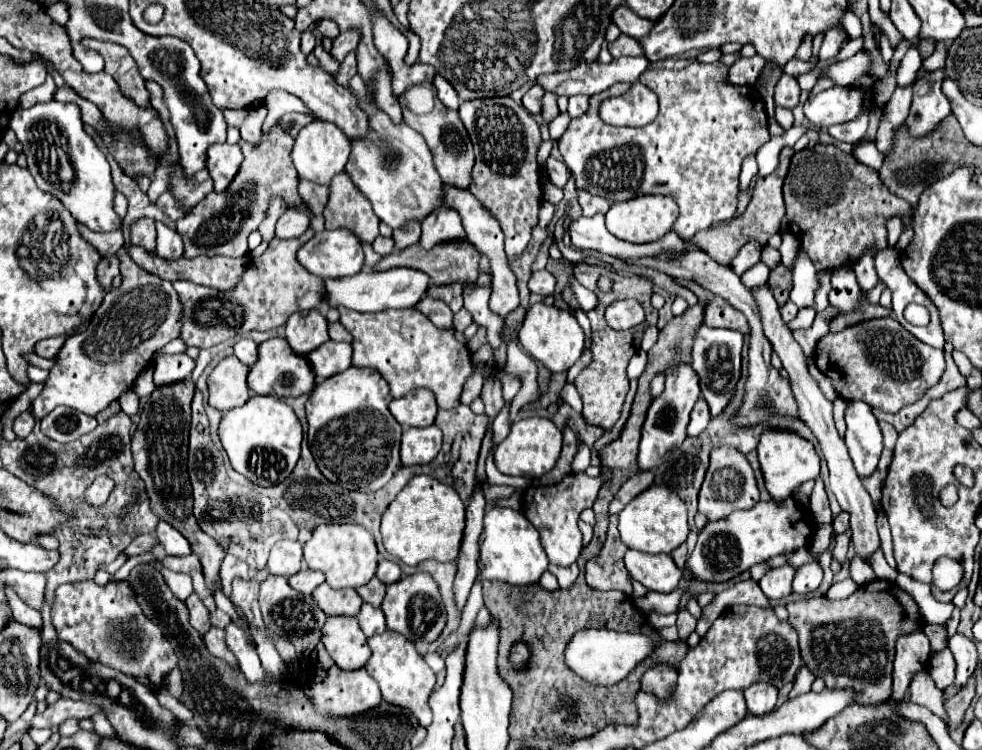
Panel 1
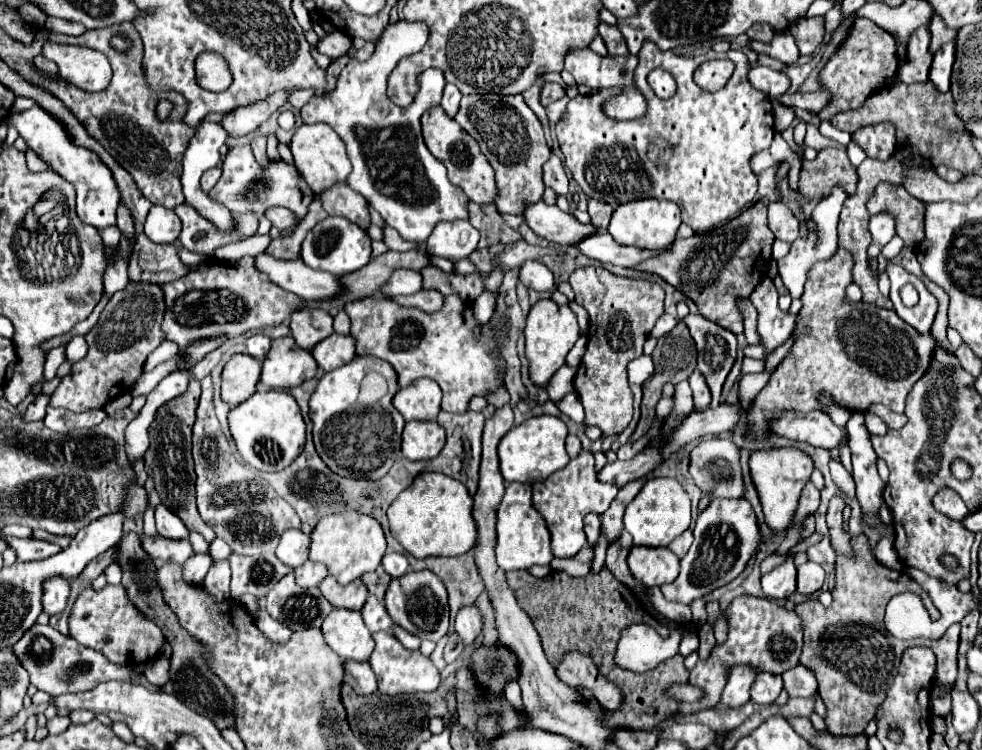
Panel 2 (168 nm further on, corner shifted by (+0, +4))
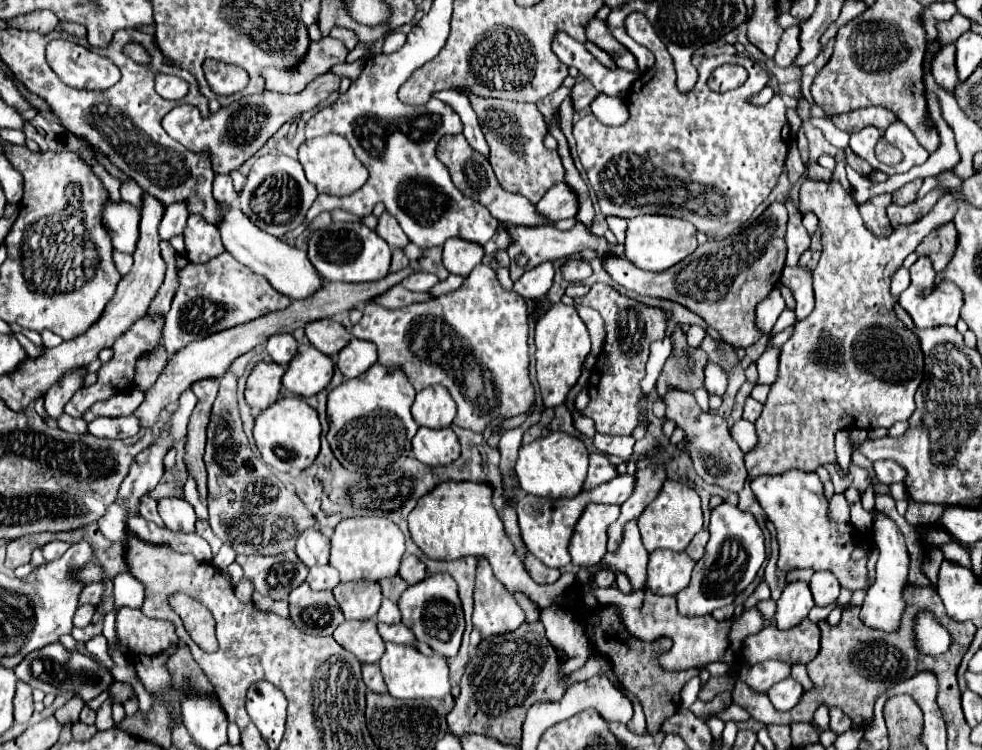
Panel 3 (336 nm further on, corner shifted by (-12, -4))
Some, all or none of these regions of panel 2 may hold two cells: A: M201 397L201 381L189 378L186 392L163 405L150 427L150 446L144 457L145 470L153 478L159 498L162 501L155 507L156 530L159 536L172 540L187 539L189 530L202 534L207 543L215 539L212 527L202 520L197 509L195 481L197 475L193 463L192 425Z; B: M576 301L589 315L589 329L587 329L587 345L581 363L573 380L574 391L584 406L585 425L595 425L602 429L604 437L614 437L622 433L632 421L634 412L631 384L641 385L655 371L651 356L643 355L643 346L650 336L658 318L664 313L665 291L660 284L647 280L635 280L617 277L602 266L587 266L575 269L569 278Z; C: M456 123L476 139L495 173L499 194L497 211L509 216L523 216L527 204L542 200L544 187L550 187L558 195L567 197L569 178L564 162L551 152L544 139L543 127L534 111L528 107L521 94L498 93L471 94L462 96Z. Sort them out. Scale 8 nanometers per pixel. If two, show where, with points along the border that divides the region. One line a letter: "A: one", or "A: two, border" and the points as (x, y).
A: two, border (161, 503), (171, 510), (188, 530)
B: two, border (642, 354), (637, 356), (626, 368), (627, 381), (630, 384)
C: two, border (552, 153), (542, 166), (541, 179), (545, 186)

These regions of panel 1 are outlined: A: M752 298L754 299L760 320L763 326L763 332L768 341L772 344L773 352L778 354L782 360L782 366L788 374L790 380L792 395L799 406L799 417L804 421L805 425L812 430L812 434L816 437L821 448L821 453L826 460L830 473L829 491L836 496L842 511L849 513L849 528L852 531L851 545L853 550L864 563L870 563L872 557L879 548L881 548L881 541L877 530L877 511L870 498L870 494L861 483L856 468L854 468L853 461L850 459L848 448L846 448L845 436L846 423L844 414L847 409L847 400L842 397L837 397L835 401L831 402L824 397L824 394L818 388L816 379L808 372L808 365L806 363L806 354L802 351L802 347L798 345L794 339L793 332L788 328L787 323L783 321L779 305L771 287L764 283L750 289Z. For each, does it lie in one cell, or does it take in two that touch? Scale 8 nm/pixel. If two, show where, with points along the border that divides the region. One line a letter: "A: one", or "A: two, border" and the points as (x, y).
A: two, border (833, 402), (833, 421), (837, 432), (842, 436)

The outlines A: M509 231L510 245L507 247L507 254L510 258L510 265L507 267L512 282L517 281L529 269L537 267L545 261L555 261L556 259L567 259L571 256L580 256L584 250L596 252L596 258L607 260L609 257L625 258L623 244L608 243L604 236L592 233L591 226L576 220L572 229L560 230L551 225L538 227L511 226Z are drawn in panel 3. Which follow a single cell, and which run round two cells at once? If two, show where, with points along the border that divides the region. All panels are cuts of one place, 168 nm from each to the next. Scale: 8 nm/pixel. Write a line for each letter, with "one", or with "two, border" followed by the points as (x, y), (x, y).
A: one

